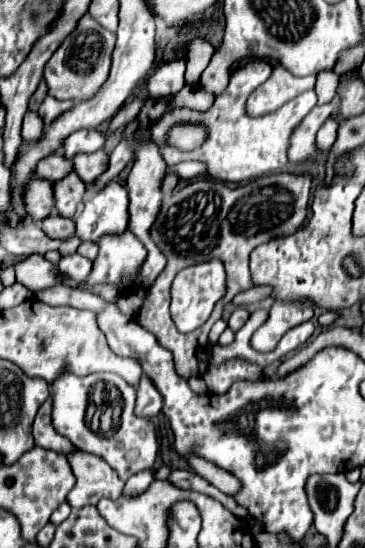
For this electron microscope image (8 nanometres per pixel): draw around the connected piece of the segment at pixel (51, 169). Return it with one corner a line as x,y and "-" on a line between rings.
50,155
46,159
42,159
42,163
38,163
38,177
50,179
50,181
58,181
64,179
66,175
70,175
74,171
74,163
70,159
66,159
64,155

